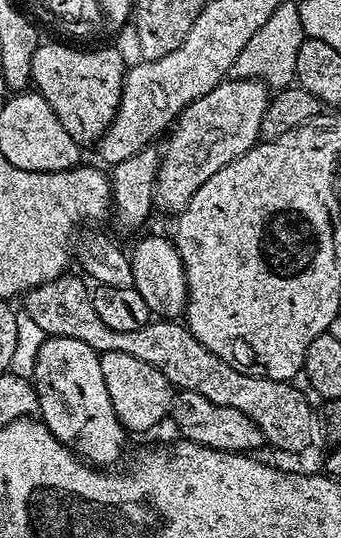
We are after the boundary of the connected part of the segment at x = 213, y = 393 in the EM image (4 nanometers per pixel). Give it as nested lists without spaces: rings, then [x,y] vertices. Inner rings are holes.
[[[65,272],[59,278],[23,295],[22,310],[42,328],[44,335],[82,340],[82,344],[90,344],[90,348],[94,348],[99,355],[106,352],[126,352],[126,356],[146,360],[146,364],[158,368],[158,372],[162,372],[162,376],[166,376],[166,380],[176,390],[198,392],[198,396],[206,396],[206,400],[222,408],[236,408],[238,412],[242,412],[242,416],[258,424],[269,447],[277,446],[288,454],[296,454],[307,448],[308,441],[312,438],[314,412],[307,393],[300,391],[292,382],[246,376],[246,372],[230,368],[230,364],[218,360],[214,352],[198,344],[196,337],[180,320],[150,320],[134,332],[114,332],[114,328],[106,328],[104,321],[98,317],[98,312],[94,312],[89,283],[83,277],[80,278],[75,278],[72,272]]]

